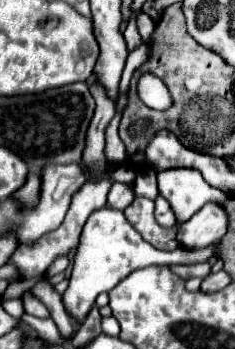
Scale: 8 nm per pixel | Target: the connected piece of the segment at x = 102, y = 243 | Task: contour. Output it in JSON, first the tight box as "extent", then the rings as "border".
{"extent":[63,208,219,324],"border":[[[99,208],[95,210],[81,234],[81,244],[77,248],[75,254],[75,266],[73,266],[73,274],[69,280],[69,286],[63,294],[63,304],[69,312],[69,316],[81,324],[83,318],[89,314],[89,310],[95,304],[95,298],[101,292],[109,292],[113,290],[113,286],[117,286],[123,278],[127,278],[127,274],[131,274],[133,270],[151,266],[151,264],[197,264],[197,262],[209,262],[209,258],[217,256],[217,248],[219,244],[211,244],[207,248],[199,248],[199,250],[187,250],[187,248],[179,248],[175,252],[163,252],[153,248],[149,242],[145,242],[139,232],[127,222],[125,214],[121,210],[113,210],[113,208]]]}

